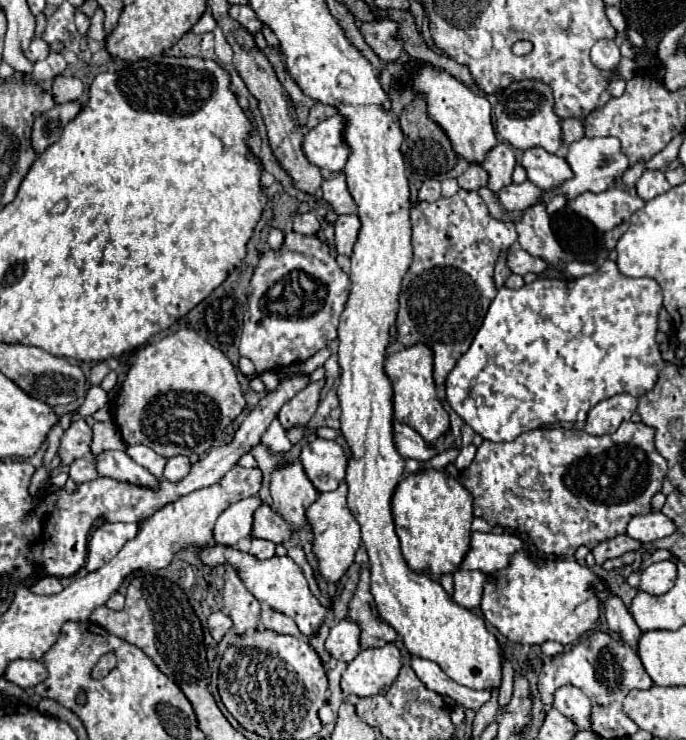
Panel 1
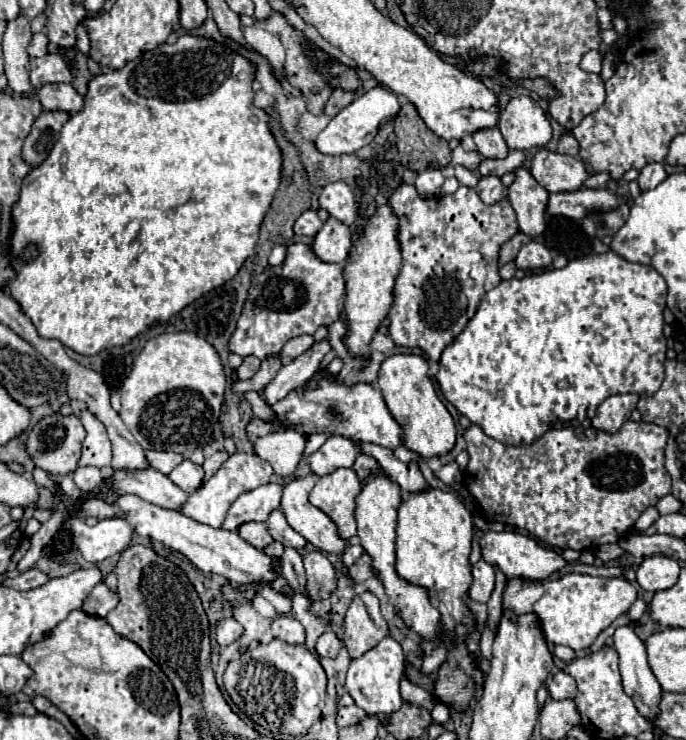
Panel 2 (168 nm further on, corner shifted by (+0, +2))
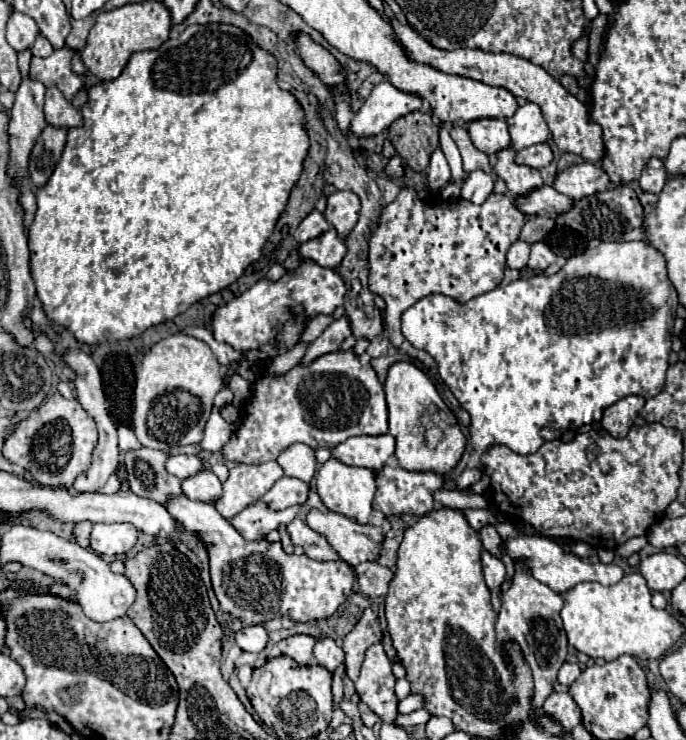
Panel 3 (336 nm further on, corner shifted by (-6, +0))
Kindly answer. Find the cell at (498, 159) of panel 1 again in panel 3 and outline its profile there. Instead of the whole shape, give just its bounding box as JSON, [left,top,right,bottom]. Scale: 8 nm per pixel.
[468,119,510,155]

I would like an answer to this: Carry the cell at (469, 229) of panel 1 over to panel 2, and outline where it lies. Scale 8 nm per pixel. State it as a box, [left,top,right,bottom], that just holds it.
[388,183,518,361]

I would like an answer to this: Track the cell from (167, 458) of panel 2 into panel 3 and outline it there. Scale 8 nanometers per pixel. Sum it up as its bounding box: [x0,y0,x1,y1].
[166,455,204,481]

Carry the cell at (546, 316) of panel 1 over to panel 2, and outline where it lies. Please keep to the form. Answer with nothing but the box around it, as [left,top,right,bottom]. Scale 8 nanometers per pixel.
[436,249,666,445]

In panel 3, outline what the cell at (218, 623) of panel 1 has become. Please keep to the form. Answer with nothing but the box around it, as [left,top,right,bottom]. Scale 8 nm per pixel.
[236,625,268,653]

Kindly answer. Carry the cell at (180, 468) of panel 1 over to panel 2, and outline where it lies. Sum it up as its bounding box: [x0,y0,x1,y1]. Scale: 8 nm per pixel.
[168,459,204,493]

